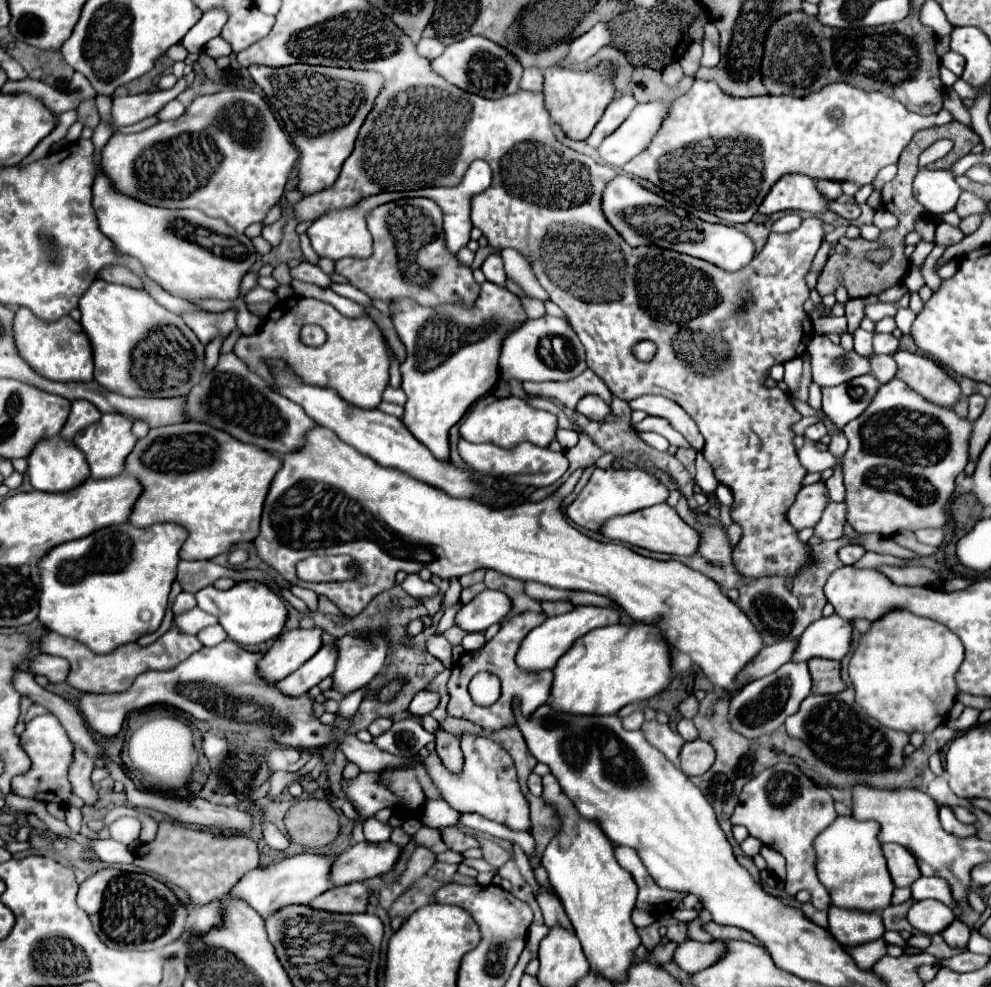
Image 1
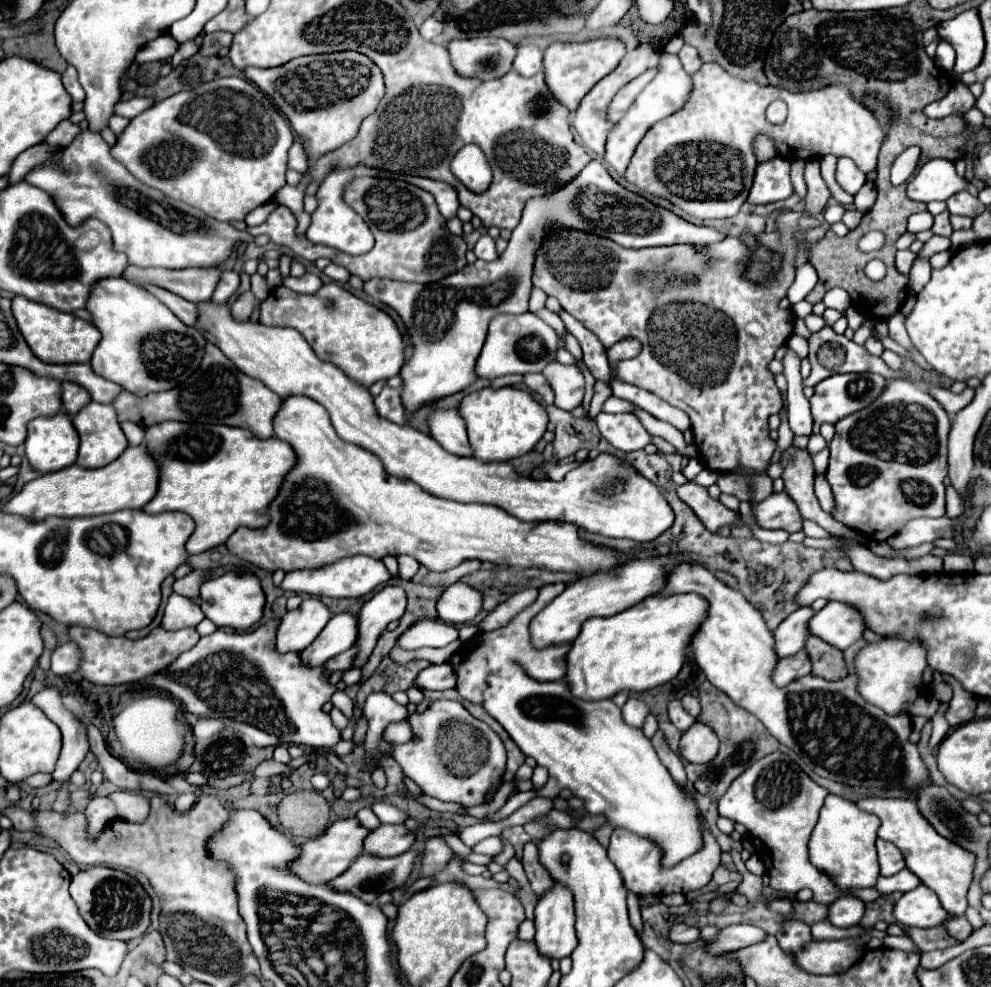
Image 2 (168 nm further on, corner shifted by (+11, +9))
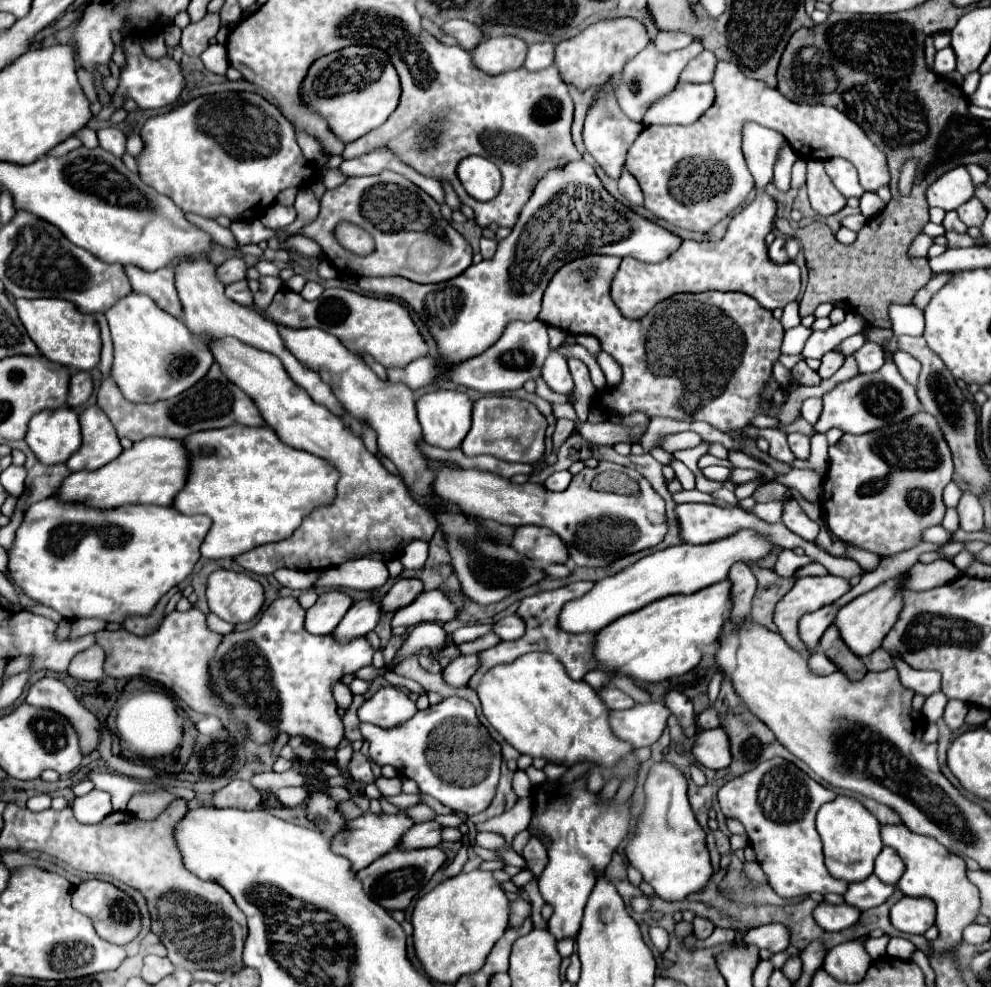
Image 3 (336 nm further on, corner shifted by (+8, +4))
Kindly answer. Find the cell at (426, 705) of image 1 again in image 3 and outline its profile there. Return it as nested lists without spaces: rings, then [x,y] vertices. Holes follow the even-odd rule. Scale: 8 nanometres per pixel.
[[[472,653],[472,655],[460,655],[456,657],[442,673],[444,673],[444,679],[454,685],[454,687],[462,687],[470,681],[470,677],[476,673],[476,669],[480,667],[480,657],[478,653]]]

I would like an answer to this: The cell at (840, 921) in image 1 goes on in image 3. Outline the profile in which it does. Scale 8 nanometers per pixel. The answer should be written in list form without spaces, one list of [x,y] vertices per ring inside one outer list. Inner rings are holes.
[[[822,901],[816,909],[814,909],[814,919],[816,923],[824,929],[824,931],[842,931],[852,927],[860,917],[860,911],[852,905],[832,905]]]

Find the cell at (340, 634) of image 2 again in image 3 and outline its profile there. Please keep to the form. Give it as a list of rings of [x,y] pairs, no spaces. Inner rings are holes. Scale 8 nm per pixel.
[[[364,599],[354,603],[340,625],[334,629],[336,639],[352,639],[356,635],[368,635],[380,621],[382,607],[372,599]]]

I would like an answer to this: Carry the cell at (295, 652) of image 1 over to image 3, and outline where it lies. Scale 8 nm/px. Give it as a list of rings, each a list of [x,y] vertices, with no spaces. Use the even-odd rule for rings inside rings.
[[[324,591],[320,593],[314,607],[308,609],[306,615],[306,631],[312,631],[314,635],[326,635],[332,633],[346,611],[352,607],[352,597],[344,591]]]

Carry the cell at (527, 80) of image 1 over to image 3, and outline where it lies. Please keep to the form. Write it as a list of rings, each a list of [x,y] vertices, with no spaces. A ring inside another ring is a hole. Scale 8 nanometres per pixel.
[[[542,41],[542,43],[530,45],[524,67],[528,71],[540,71],[544,67],[550,67],[554,63],[554,47],[556,45],[552,41]]]

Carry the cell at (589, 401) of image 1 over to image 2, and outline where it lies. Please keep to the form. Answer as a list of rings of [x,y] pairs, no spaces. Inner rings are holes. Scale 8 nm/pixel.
[[[551,362],[543,374],[549,378],[555,392],[555,406],[563,410],[573,410],[583,404],[585,382],[583,374],[575,366],[563,366],[559,362]]]

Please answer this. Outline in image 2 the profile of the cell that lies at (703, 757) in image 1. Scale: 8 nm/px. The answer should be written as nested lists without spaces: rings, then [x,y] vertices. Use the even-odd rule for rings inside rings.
[[[695,722],[687,732],[683,732],[681,742],[679,742],[679,754],[687,762],[705,764],[715,758],[717,746],[719,746],[719,742],[717,742],[717,736],[713,734],[713,730],[709,730],[709,726],[705,726],[705,724]]]

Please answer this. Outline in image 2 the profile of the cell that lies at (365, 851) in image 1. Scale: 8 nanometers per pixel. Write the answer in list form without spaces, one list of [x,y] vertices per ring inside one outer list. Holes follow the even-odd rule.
[[[403,824],[399,826],[379,826],[369,832],[363,842],[363,852],[373,854],[377,858],[393,858],[407,852],[413,844],[415,836]]]

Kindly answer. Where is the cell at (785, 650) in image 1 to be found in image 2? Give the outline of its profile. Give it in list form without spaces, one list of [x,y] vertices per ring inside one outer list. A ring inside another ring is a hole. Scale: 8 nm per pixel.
[[[801,608],[793,612],[789,618],[781,622],[781,626],[773,632],[775,636],[775,654],[779,658],[797,654],[803,648],[803,642],[807,638],[807,622],[815,612],[811,608]]]

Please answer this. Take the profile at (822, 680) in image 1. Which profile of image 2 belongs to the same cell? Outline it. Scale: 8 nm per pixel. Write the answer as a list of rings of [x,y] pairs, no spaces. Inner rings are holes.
[[[809,636],[805,640],[805,650],[813,664],[813,670],[811,670],[813,676],[819,676],[825,680],[841,680],[847,676],[847,668],[845,668],[841,650],[837,650],[813,636]]]

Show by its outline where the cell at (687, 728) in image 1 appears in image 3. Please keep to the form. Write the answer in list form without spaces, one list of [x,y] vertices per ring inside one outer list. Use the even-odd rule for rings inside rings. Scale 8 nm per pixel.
[[[668,691],[664,705],[678,717],[680,725],[686,731],[686,737],[694,737],[694,711],[692,711],[692,701],[680,693],[680,691]]]

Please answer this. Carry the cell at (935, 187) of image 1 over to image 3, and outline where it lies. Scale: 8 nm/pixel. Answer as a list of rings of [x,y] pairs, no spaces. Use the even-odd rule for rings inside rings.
[[[960,165],[952,171],[948,171],[946,175],[942,175],[936,183],[932,183],[932,187],[926,193],[928,205],[930,207],[940,207],[944,211],[958,209],[972,195],[974,195],[972,177],[970,177],[970,173],[966,171],[964,165]]]

